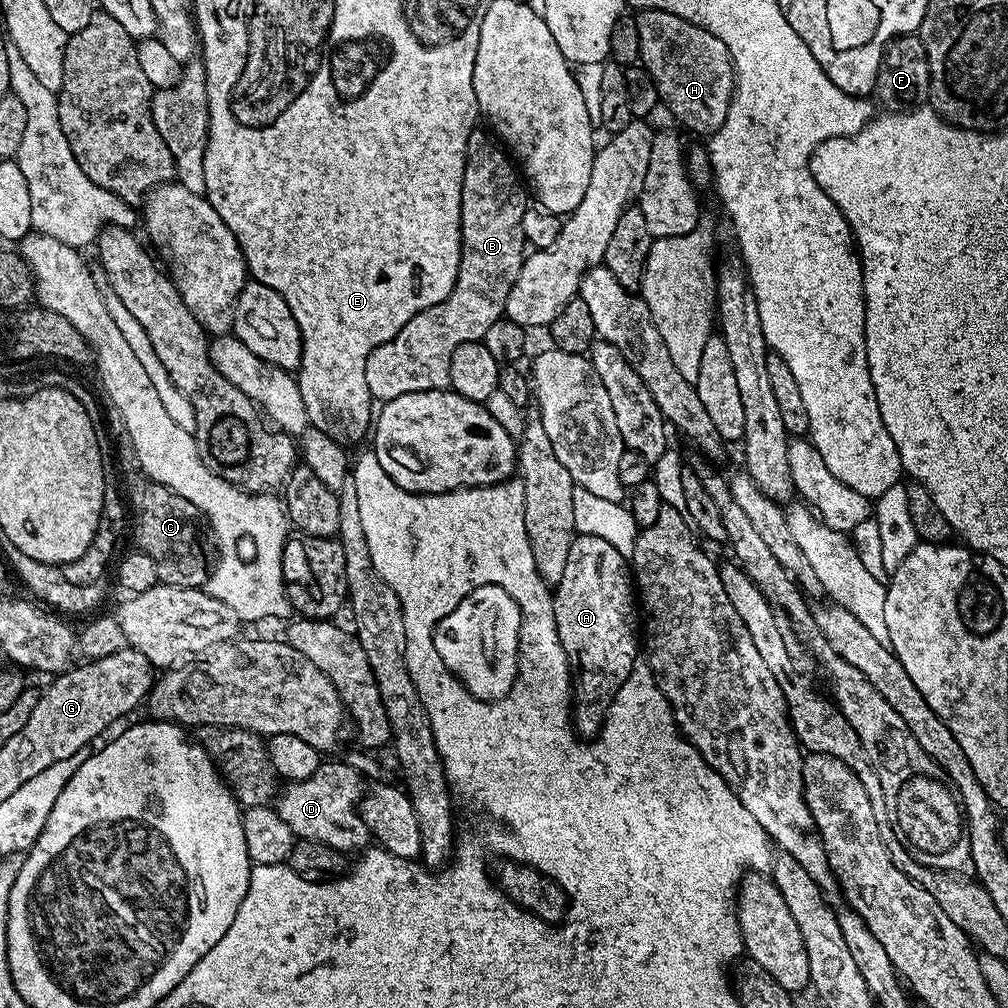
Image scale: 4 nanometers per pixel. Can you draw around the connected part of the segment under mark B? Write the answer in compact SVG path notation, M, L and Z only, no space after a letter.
M473 130L466 146L460 203L460 261L454 290L442 303L414 314L390 342L378 346L366 358L366 386L370 386L373 401L447 389L454 350L466 342L483 341L486 330L504 316L506 298L510 298L510 290L518 282L526 255L526 241L520 229L526 188L509 153L487 131L480 131Z

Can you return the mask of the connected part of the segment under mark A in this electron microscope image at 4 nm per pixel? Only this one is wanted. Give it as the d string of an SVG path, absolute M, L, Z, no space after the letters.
M578 534L571 543L562 578L554 586L553 612L560 647L568 657L569 673L573 675L570 684L572 726L579 737L590 740L599 735L618 690L628 683L628 678L638 664L636 656L640 643L640 616L634 578L627 559L606 540L594 535Z

